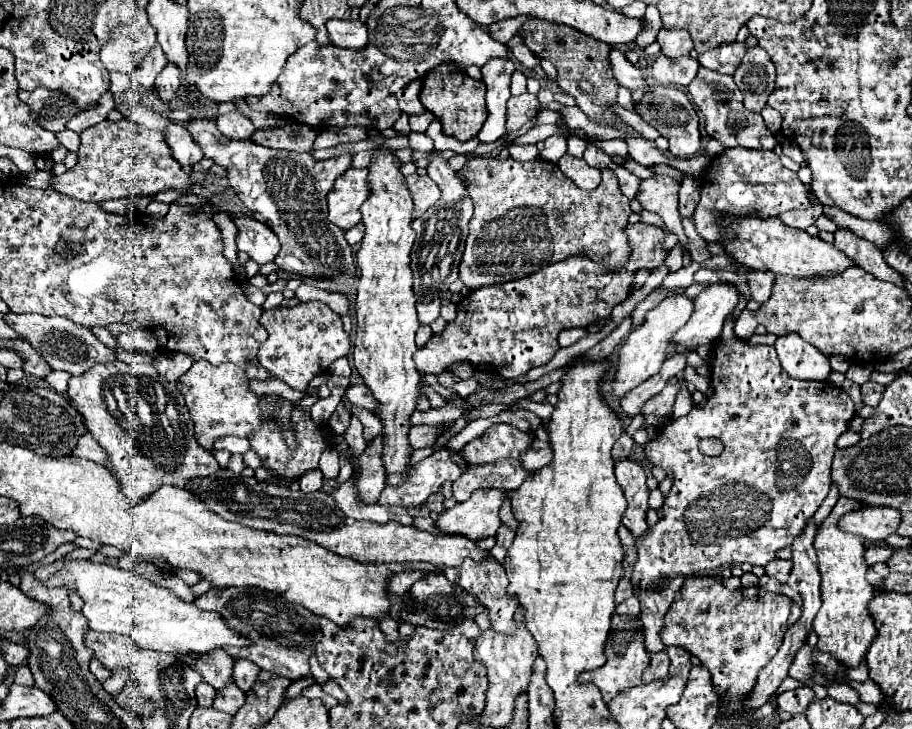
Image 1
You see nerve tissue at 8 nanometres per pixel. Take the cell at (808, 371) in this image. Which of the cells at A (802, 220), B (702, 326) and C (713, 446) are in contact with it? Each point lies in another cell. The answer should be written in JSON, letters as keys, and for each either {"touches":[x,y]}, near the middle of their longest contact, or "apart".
{"A":"apart","B":"apart","C":"apart"}

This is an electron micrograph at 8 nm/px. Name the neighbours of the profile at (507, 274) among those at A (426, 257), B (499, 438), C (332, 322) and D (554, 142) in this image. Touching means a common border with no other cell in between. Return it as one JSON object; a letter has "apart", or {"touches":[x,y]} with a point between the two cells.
{"A":{"touches":[467,229]},"B":"apart","C":"apart","D":{"touches":[546,160]}}

